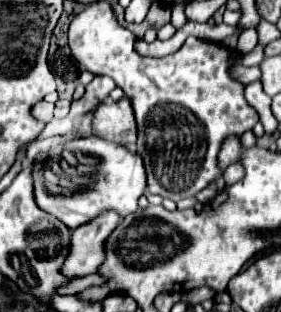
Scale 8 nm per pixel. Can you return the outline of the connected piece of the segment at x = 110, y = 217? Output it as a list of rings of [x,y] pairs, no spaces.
[[[104,210],[104,214],[92,218],[92,222],[72,230],[70,254],[62,266],[62,272],[66,276],[92,274],[102,264],[104,242],[118,222],[120,216],[116,216],[116,210]]]

